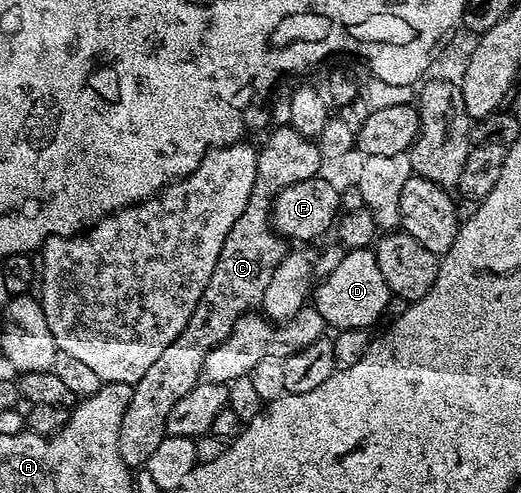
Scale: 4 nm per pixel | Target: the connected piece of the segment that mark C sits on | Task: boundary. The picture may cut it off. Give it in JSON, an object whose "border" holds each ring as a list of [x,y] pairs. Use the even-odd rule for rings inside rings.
{"border":[[[290,124],[277,127],[264,140],[263,147],[258,147],[257,172],[249,202],[241,216],[237,216],[237,224],[233,224],[229,236],[225,236],[225,244],[221,244],[221,256],[217,256],[213,276],[209,276],[209,284],[205,284],[205,292],[201,292],[197,308],[193,308],[177,340],[173,340],[173,344],[157,356],[149,372],[132,385],[129,408],[125,408],[117,440],[121,460],[127,467],[146,467],[149,456],[153,456],[168,437],[167,421],[173,404],[177,404],[177,400],[181,400],[181,396],[185,396],[185,392],[203,378],[207,353],[226,340],[242,314],[262,303],[273,268],[277,268],[277,264],[281,264],[283,257],[289,253],[288,243],[271,225],[271,201],[287,185],[318,175],[320,161],[318,145]]]}

